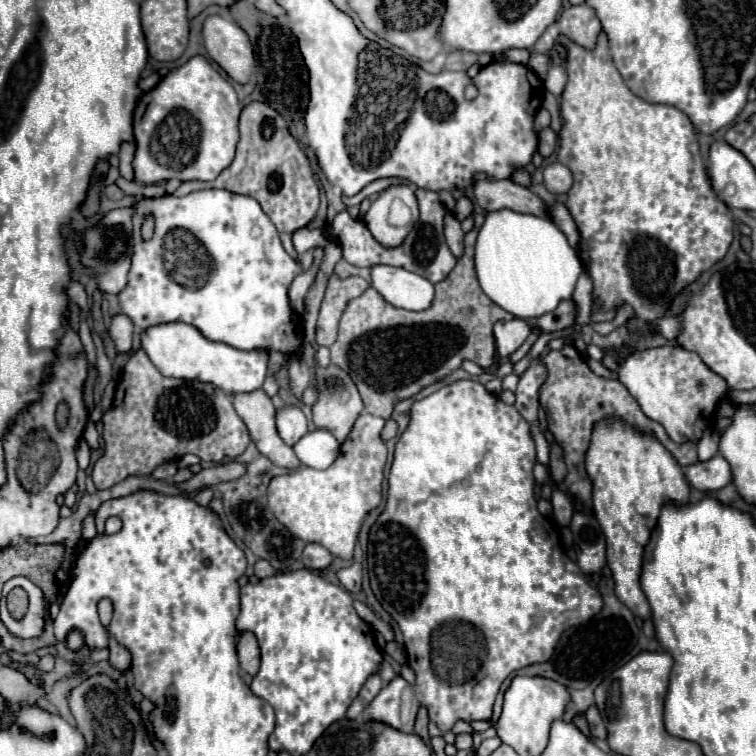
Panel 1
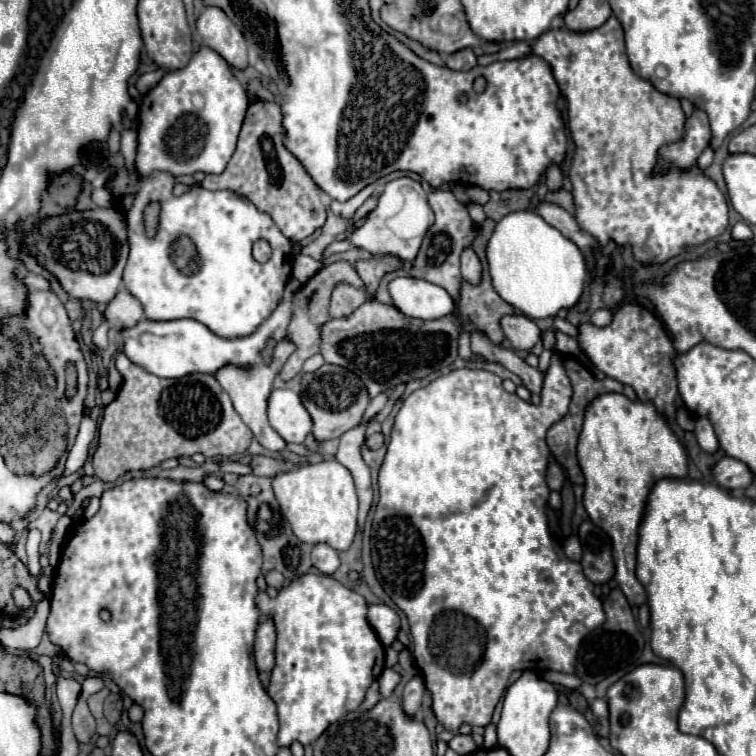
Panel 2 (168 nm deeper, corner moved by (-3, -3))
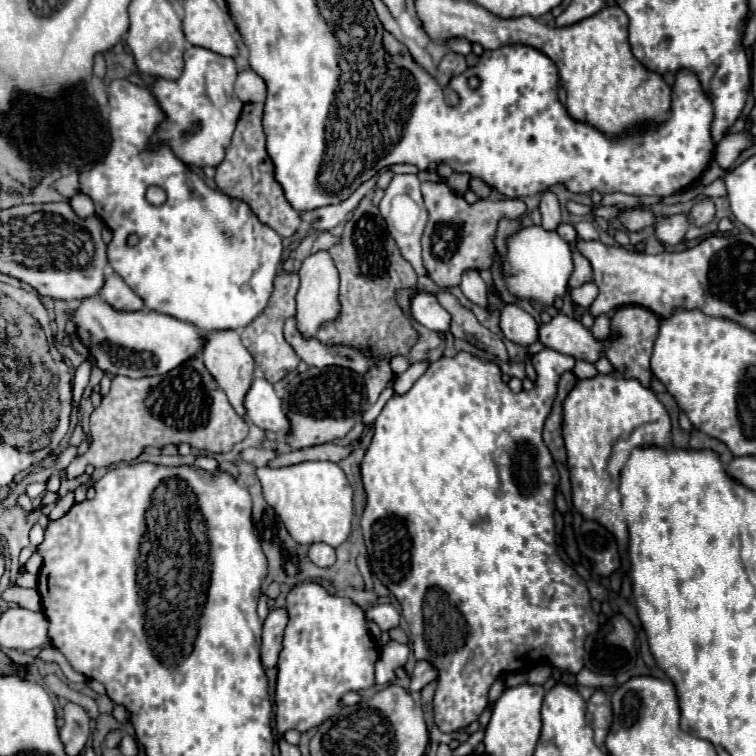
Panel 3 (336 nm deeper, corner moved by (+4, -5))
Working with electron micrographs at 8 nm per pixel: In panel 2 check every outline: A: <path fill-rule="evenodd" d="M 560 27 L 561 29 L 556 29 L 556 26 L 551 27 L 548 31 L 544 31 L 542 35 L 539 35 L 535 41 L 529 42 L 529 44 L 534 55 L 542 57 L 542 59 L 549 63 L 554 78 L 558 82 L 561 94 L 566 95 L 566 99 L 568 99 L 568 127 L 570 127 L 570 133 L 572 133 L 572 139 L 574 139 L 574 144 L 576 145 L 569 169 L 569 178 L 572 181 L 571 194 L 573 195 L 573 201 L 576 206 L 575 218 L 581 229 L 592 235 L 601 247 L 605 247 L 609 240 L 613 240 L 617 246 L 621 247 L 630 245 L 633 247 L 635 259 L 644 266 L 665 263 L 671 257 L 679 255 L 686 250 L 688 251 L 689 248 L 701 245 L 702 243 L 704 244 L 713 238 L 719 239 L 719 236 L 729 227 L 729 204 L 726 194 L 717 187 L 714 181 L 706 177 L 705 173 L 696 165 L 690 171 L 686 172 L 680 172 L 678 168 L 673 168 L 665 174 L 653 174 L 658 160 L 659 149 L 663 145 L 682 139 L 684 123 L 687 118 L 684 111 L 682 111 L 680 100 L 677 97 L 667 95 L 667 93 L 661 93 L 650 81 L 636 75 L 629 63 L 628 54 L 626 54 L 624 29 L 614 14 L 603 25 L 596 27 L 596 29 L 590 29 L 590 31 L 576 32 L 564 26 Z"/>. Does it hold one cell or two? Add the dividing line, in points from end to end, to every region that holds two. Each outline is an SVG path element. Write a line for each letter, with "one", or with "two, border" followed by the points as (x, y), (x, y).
A: one

